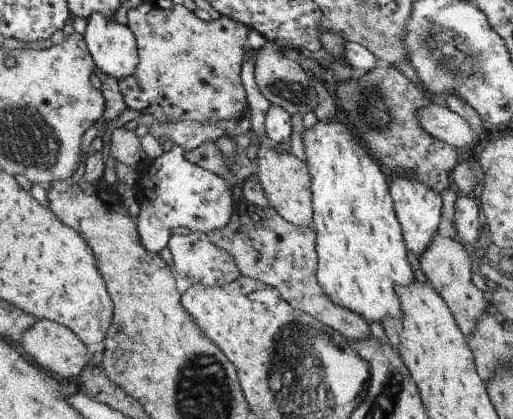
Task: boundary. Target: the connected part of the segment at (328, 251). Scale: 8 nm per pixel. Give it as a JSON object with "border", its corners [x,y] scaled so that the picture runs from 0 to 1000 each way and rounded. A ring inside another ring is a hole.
{"border":[[[651,282],[616,286],[608,303],[593,305],[587,339],[604,425],[616,671],[647,723],[696,747],[713,771],[743,771],[752,754],[778,759],[766,685],[795,680],[807,663],[766,501],[756,422],[710,346]]]}

